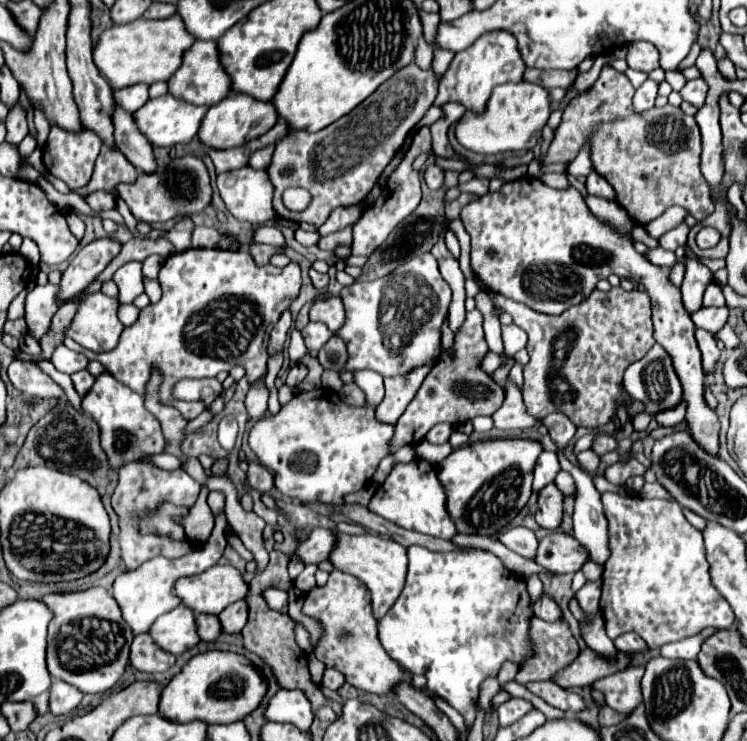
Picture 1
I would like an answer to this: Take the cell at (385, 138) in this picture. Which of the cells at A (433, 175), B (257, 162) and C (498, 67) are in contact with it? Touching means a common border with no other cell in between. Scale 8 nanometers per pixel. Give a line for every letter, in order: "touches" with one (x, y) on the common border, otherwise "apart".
A: apart
B: touches (272, 156)
C: touches (438, 90)

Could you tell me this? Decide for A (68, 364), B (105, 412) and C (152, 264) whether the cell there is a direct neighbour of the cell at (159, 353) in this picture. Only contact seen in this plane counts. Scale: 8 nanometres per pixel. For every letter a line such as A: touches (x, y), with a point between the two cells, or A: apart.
A: touches (75, 351)
B: touches (125, 384)
C: touches (159, 269)

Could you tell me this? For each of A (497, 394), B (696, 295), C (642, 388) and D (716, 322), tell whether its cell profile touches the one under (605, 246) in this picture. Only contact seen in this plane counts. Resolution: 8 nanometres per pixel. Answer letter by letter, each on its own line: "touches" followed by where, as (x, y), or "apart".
A: apart
B: touches (682, 301)
C: touches (673, 366)
D: touches (693, 321)

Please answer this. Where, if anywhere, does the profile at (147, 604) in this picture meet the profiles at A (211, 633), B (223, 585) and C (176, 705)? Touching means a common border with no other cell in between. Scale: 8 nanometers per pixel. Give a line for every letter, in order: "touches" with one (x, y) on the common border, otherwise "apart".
A: apart
B: touches (188, 576)
C: apart

